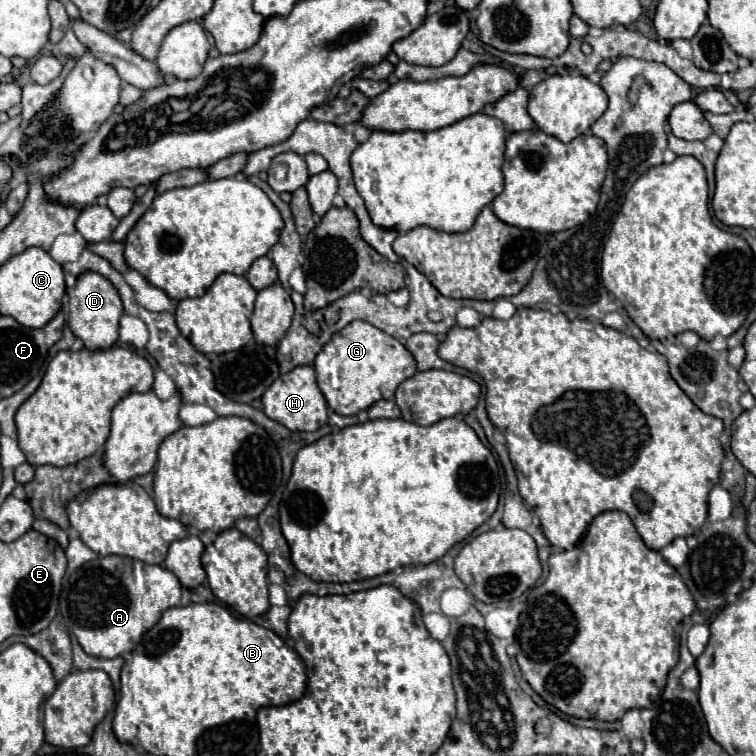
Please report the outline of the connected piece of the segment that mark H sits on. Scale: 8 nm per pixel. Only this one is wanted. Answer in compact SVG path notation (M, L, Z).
M297 366L287 374L281 374L261 396L263 412L275 420L287 426L289 430L307 430L313 432L327 424L327 402L315 382L315 370L313 366Z

